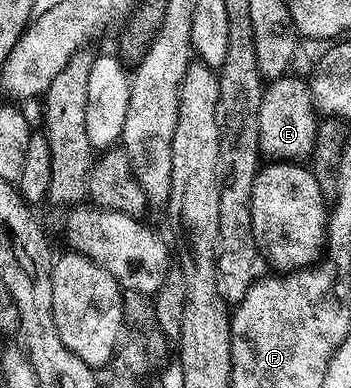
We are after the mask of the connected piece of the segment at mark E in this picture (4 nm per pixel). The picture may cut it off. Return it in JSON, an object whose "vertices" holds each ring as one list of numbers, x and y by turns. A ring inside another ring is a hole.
{"vertices":[[287,73,280,79,275,79,262,92,260,101,260,149,262,155,274,161,302,161,313,156,314,142,318,132,319,116,310,100,310,89,305,78,293,79,293,74]]}

